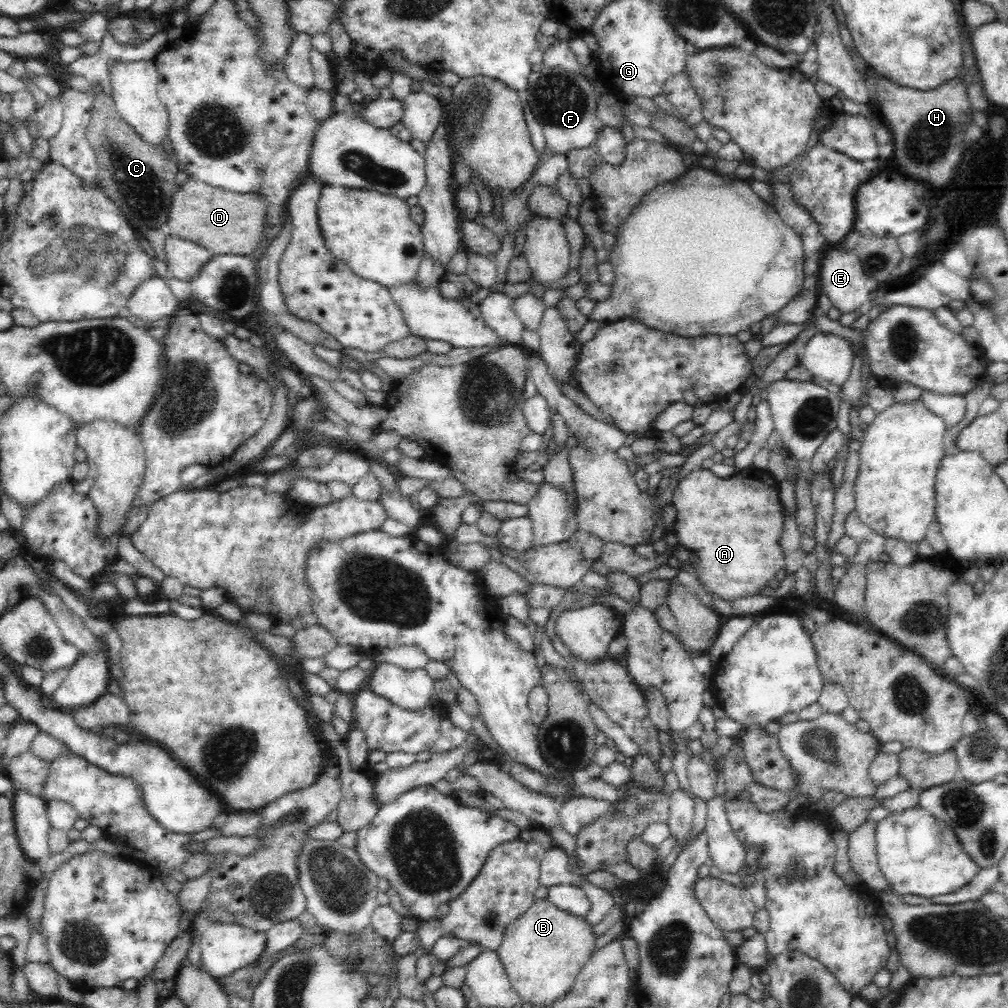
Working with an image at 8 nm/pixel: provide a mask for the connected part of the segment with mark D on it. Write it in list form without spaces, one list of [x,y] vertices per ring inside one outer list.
[[[189,178],[172,198],[169,235],[199,244],[213,255],[251,255],[262,240],[267,210],[267,202],[257,193],[229,192]]]

